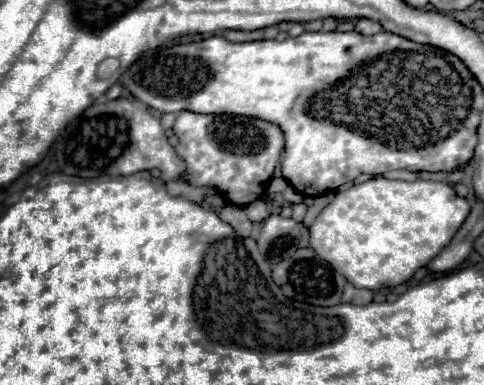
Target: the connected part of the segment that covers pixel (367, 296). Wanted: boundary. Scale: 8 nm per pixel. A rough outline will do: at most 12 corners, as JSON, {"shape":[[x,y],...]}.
{"shape":[[348,282],[342,302],[368,304],[374,294]]}

